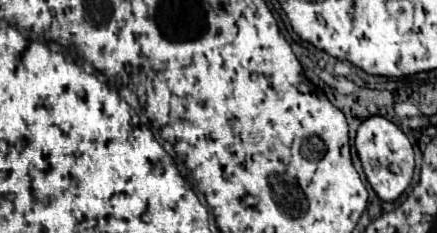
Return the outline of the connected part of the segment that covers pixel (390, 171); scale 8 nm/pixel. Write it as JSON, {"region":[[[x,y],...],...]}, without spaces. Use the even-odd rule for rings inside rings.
{"region":[[[384,116],[366,118],[356,134],[356,150],[366,174],[366,180],[374,188],[380,200],[394,202],[410,186],[414,174],[414,150],[406,134]]]}

